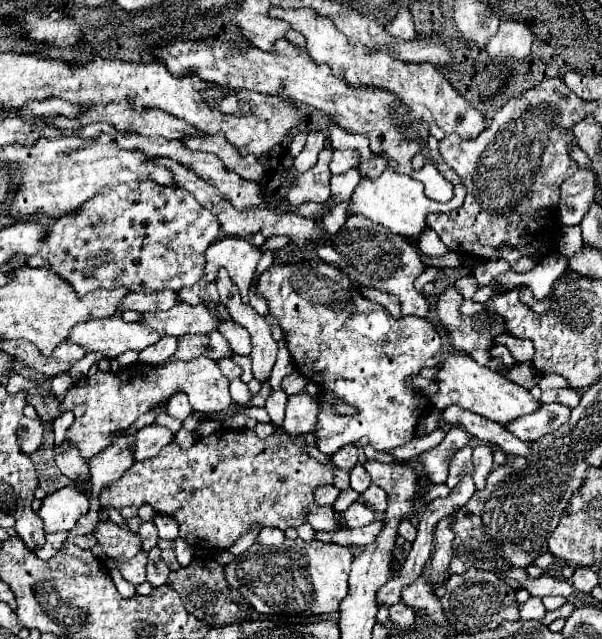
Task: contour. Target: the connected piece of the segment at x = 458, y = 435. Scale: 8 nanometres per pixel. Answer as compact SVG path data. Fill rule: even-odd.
M453 427L437 447L419 455L419 461L423 463L423 473L433 483L445 483L449 475L449 461L459 449L467 445L469 445L469 435L463 429Z

